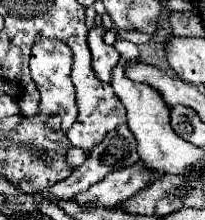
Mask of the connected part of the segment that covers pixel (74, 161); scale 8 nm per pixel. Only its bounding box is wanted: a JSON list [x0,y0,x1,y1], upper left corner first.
[67,148,89,168]

